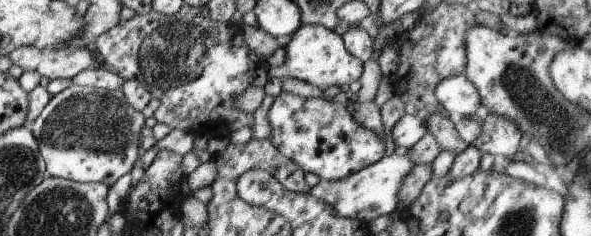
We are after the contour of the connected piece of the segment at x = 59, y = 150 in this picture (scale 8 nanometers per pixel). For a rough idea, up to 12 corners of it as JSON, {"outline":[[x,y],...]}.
{"outline":[[68,86],[31,133],[46,177],[112,186],[144,119],[121,89]]}

